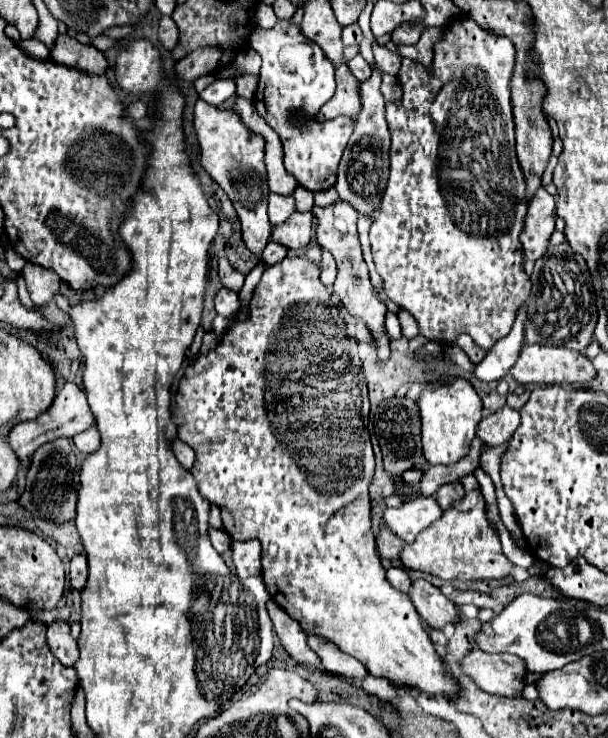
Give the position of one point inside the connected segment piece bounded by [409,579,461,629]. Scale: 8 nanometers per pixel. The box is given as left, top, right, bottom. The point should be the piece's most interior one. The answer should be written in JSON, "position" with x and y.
{"position":[435,609]}

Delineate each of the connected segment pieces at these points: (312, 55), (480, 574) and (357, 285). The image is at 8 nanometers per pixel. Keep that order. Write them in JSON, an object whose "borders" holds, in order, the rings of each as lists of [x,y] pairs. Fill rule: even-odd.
{"borders":[[[[279,19],[277,25],[271,29],[257,27],[249,37],[249,45],[263,59],[261,75],[259,75],[259,89],[255,95],[255,109],[279,133],[279,137],[283,141],[285,169],[299,181],[301,187],[305,187],[313,193],[333,187],[337,181],[337,167],[339,167],[343,149],[347,147],[347,141],[353,133],[355,123],[351,117],[335,117],[335,119],[319,123],[307,115],[315,115],[321,109],[321,105],[325,105],[333,97],[333,93],[335,93],[335,65],[325,57],[321,47],[315,41],[305,39],[299,25],[293,25],[289,19]]],[[[481,489],[465,493],[457,505],[451,505],[443,511],[439,521],[435,521],[415,543],[405,545],[401,553],[401,561],[409,569],[419,569],[441,577],[445,581],[451,579],[503,579],[511,573],[511,561],[505,557],[501,549],[499,535],[493,531],[485,517],[485,499]]],[[[343,199],[329,207],[313,207],[313,215],[317,217],[317,243],[323,249],[329,249],[337,261],[337,281],[335,281],[335,293],[341,297],[341,303],[347,307],[347,311],[355,317],[361,317],[367,327],[373,331],[375,341],[379,343],[379,361],[387,361],[389,357],[389,337],[383,327],[385,321],[385,305],[375,297],[373,285],[369,281],[369,273],[361,255],[361,245],[359,245],[359,235],[357,235],[357,211]]]]}

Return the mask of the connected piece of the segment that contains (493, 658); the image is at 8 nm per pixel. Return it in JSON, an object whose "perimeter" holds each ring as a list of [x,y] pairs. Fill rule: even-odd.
{"perimeter":[[[473,649],[467,657],[463,657],[461,669],[479,689],[487,693],[521,697],[527,667],[515,655],[491,655],[481,649]]]}

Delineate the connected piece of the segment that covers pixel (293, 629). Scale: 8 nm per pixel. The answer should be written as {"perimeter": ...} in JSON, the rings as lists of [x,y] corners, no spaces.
{"perimeter":[[[273,599],[269,601],[269,617],[273,621],[275,633],[281,639],[285,651],[299,663],[303,665],[311,665],[315,669],[321,669],[321,661],[319,657],[309,649],[307,645],[307,635],[303,633],[303,629],[297,625],[297,621],[293,621]]]}

